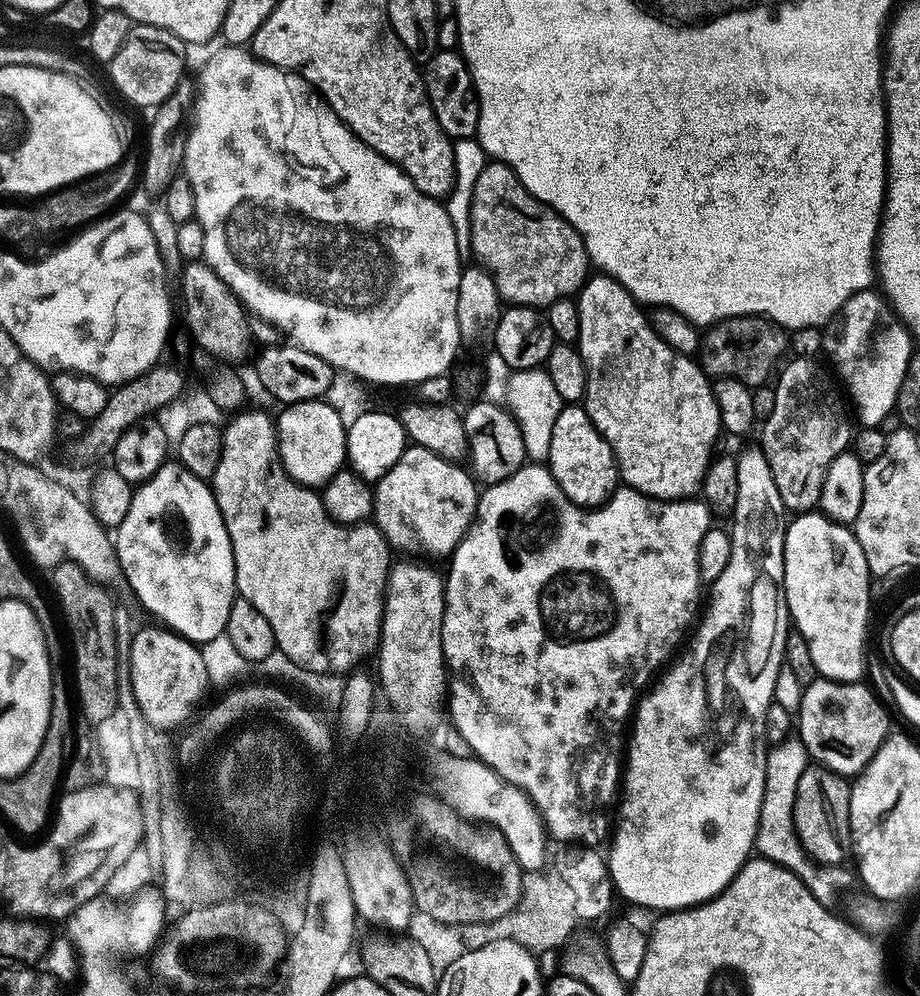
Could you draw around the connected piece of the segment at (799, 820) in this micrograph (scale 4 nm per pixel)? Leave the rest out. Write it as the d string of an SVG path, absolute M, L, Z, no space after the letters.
M809 766L798 778L798 794L794 798L794 826L812 862L817 865L840 864L850 852L850 794L849 781L828 768Z

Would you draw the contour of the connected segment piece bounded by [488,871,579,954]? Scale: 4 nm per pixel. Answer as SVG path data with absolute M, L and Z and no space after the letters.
M546 872L527 873L524 877L525 897L542 896L532 902L532 906L522 906L512 911L510 915L502 916L488 924L489 935L493 940L514 940L534 954L548 952L564 945L578 926L576 914L576 897L563 877L552 878Z

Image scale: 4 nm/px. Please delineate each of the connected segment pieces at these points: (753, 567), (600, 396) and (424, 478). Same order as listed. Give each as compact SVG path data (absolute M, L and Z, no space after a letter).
M755 446L756 448L748 448L744 453L739 453L736 456L736 465L738 466L738 502L734 506L734 510L730 513L730 535L732 541L730 542L730 562L726 562L726 570L722 570L722 574L718 579L713 582L710 586L710 592L712 592L712 601L708 604L708 613L703 616L702 619L695 625L694 635L691 637L692 645L688 649L685 647L683 651L679 653L680 661L676 665L673 663L671 667L667 669L668 673L665 671L663 675L659 677L639 697L638 703L634 708L634 719L630 724L630 739L626 744L626 763L622 768L622 795L618 800L618 808L620 804L620 821L615 821L614 824L614 835L611 837L612 840L612 849L609 852L606 852L606 861L608 865L609 878L612 880L612 886L615 888L615 891L618 893L619 899L629 900L632 904L637 904L640 908L653 908L656 911L656 914L663 914L665 912L675 912L681 908L694 908L697 904L705 904L707 900L712 900L716 897L720 891L724 889L730 881L738 874L738 870L745 864L745 862L750 859L754 852L754 845L756 842L756 827L760 821L760 807L762 806L762 794L764 793L764 762L766 759L765 753L762 751L760 753L760 744L762 745L762 736L758 730L763 730L766 726L766 710L770 710L770 706L774 703L774 697L772 696L776 692L776 683L780 680L780 668L781 670L785 667L785 637L786 629L784 630L784 620L786 624L786 608L782 603L782 584L778 577L784 571L784 530L786 527L786 509L784 503L782 502L782 494L778 494L778 486L774 486L774 474L770 474L770 462L766 462L766 454L764 453L763 447Z
M603 274L589 275L588 279L584 281L584 287L578 293L576 305L578 306L578 318L580 319L578 347L582 362L586 366L586 390L584 391L582 406L588 411L588 417L592 425L598 429L606 438L606 442L612 447L619 479L627 487L638 490L647 496L653 496L655 500L682 500L695 497L700 492L700 484L704 481L704 475L714 456L712 443L719 436L722 436L718 402L712 393L713 381L693 357L678 354L656 333L653 321L649 317L648 320L644 317L644 312L640 309L643 307L613 276Z
M412 444L405 447L402 458L390 466L388 473L375 481L374 523L385 540L393 549L401 548L404 552L433 552L436 556L451 557L455 548L460 547L460 539L466 534L472 517L476 514L478 484L470 475L467 467L434 454L422 446Z

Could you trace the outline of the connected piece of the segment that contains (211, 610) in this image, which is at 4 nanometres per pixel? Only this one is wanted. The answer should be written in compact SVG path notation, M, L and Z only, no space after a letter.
M165 462L157 472L143 484L133 491L130 510L126 518L122 518L120 527L114 532L114 547L116 549L116 560L120 564L120 571L123 578L128 579L134 595L140 599L140 604L152 616L157 616L163 627L173 631L186 640L191 640L197 646L205 646L211 640L216 640L225 635L224 627L230 618L230 606L232 601L237 599L236 590L236 567L234 566L234 554L230 546L230 534L226 534L226 522L222 522L222 514L216 505L216 495L212 493L211 487L205 481L198 479L190 470L183 468L178 462Z

